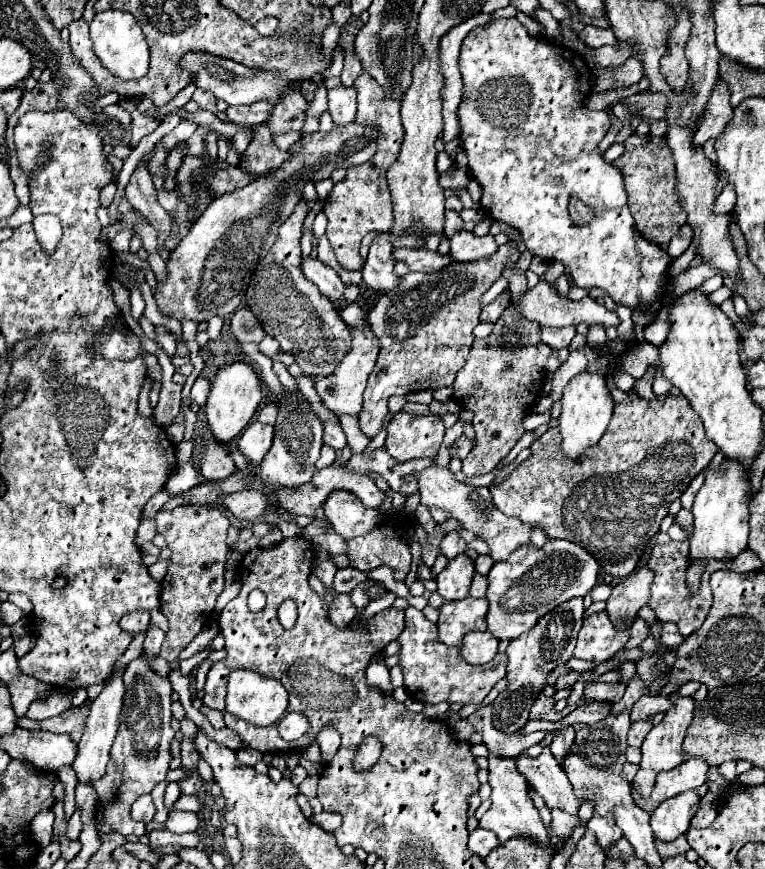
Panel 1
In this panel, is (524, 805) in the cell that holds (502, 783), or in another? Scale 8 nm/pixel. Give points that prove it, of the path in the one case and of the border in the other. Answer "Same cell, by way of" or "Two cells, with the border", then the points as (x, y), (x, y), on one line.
Same cell, by way of (512, 793)

